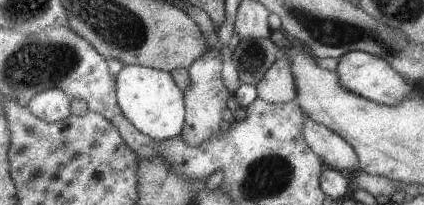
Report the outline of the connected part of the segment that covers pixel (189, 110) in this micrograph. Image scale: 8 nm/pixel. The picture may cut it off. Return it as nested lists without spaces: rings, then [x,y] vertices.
[[[219,48],[207,50],[207,53],[199,58],[193,66],[187,69],[191,77],[191,85],[185,89],[186,97],[186,121],[183,126],[181,139],[186,140],[191,147],[201,145],[203,141],[211,139],[215,133],[221,131],[223,111],[227,109],[227,102],[232,93],[225,86],[221,77],[222,57]]]

